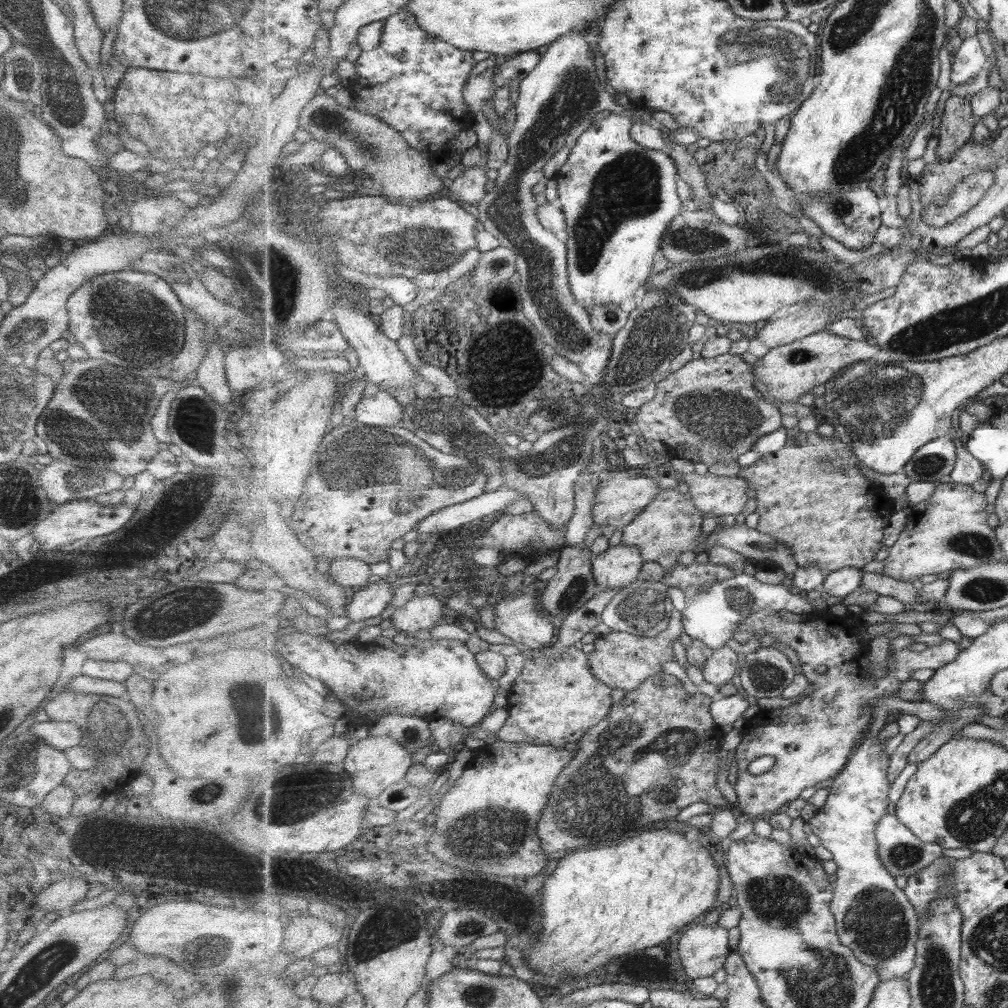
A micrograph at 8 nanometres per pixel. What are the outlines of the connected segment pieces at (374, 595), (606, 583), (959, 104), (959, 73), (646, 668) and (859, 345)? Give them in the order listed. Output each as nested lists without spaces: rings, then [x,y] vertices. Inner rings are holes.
[[[382,579],[371,583],[364,590],[354,593],[352,602],[347,606],[347,617],[351,622],[357,623],[369,618],[381,616],[387,606],[393,600],[393,592],[396,589],[391,587],[391,579]]]
[[[623,542],[608,547],[601,554],[594,556],[592,571],[602,591],[621,590],[643,578],[643,564],[640,548],[627,546]]]
[[[956,95],[949,96],[937,122],[940,143],[936,155],[939,161],[951,161],[951,157],[965,147],[967,140],[976,134],[982,124],[981,118],[973,115],[969,101]]]
[[[977,37],[969,38],[961,43],[956,55],[953,56],[950,80],[955,85],[965,84],[987,66],[987,56],[983,52],[979,39]]]
[[[677,610],[667,630],[654,638],[618,631],[598,636],[594,640],[594,651],[588,654],[591,671],[595,673],[597,680],[611,688],[620,688],[626,692],[639,688],[647,679],[663,673],[664,662],[671,662],[675,659],[675,650],[671,648],[671,641],[675,642],[683,634],[683,618],[682,612]]]
[[[828,330],[821,331],[791,344],[770,349],[767,354],[760,357],[753,366],[754,387],[769,404],[777,407],[781,406],[782,402],[797,403],[801,396],[817,388],[819,384],[825,385],[843,368],[858,361],[871,360],[870,357],[877,350],[876,345],[870,346],[867,341],[837,336]]]

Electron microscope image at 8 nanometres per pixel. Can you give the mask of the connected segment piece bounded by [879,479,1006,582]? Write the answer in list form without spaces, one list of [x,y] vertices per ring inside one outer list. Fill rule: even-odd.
[[[950,480],[937,483],[934,495],[911,508],[907,523],[879,570],[885,576],[913,582],[925,574],[970,569],[1006,558],[996,527],[987,524],[987,498],[972,485]]]

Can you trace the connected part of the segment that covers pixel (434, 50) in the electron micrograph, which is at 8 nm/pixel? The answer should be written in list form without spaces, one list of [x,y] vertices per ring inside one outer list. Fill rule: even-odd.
[[[405,8],[385,20],[382,41],[379,48],[372,51],[363,51],[361,56],[359,56],[359,58],[357,58],[353,63],[359,80],[357,80],[357,84],[355,84],[353,88],[349,87],[349,90],[353,90],[354,106],[358,112],[375,116],[381,121],[388,123],[390,126],[393,126],[393,128],[403,134],[407,143],[412,148],[419,150],[421,153],[427,153],[434,160],[437,160],[440,159],[443,151],[447,152],[448,149],[451,149],[451,141],[455,139],[455,135],[457,135],[457,133],[475,126],[471,108],[469,108],[469,104],[467,104],[467,102],[465,102],[465,98],[463,98],[463,89],[465,88],[465,84],[467,84],[467,80],[471,78],[471,70],[475,68],[475,63],[473,51],[457,48],[454,44],[441,40],[437,36],[427,34],[427,32],[419,26],[416,16],[412,14],[408,8]]]

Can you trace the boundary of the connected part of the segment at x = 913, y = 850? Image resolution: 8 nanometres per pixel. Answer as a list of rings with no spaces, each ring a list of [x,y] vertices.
[[[886,814],[876,828],[878,853],[893,876],[915,877],[943,857],[943,846],[923,842],[895,814]]]

